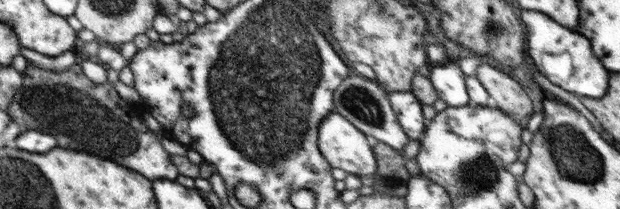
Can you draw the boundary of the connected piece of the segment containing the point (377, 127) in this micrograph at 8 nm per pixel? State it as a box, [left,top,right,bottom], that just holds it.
[331,74,407,152]

